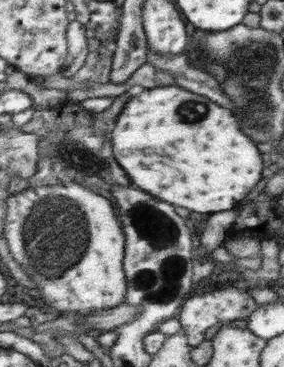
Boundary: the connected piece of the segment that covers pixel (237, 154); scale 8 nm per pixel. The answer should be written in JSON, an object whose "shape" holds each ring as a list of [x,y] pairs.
{"shape":[[[180,86],[171,87],[157,87],[155,89],[145,89],[140,95],[133,96],[128,102],[127,107],[123,109],[117,125],[115,125],[115,131],[113,131],[113,145],[115,145],[115,157],[119,159],[119,163],[123,163],[123,169],[131,175],[133,183],[137,183],[143,191],[167,201],[167,203],[173,203],[173,205],[179,205],[179,207],[187,207],[191,211],[199,211],[199,213],[219,213],[219,211],[227,211],[227,209],[233,209],[237,201],[241,201],[245,197],[245,193],[251,191],[251,187],[255,187],[255,183],[261,179],[261,157],[259,157],[259,151],[255,149],[255,145],[239,131],[237,123],[235,123],[235,115],[231,109],[225,109],[225,107],[219,107],[215,101],[211,101],[209,97],[203,97],[203,95],[195,95],[191,91],[185,91],[185,88]]]}

